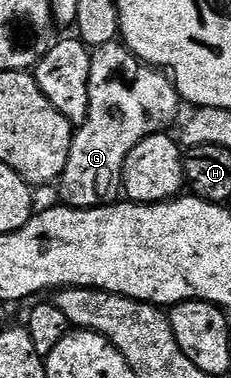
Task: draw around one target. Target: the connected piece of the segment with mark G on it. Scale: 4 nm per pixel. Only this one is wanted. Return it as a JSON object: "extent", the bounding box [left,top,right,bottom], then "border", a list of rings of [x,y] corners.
{"extent":[58,40,182,209],"border":[[[119,40],[92,49],[91,55],[90,107],[84,122],[73,132],[70,159],[58,182],[63,204],[73,209],[109,204],[121,192],[126,155],[142,139],[171,130],[182,108],[171,76],[145,65]]]}

